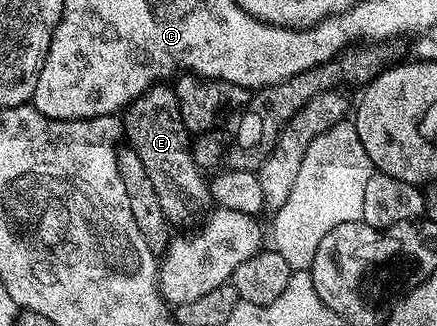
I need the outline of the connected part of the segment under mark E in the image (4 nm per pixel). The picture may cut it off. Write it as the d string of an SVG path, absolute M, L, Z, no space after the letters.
M158 82L139 94L124 109L123 136L128 147L138 152L170 225L185 224L193 219L196 221L202 214L210 211L209 185L206 177L201 177L204 176L203 170L193 157L191 134L183 126L183 114L179 114L176 87Z

